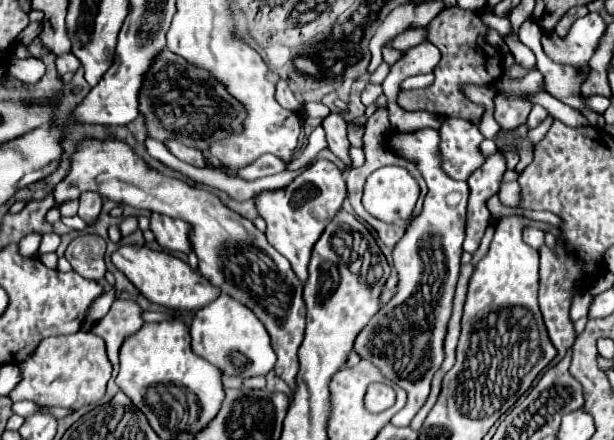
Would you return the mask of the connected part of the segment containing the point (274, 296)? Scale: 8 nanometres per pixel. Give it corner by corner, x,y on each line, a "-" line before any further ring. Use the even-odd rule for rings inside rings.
83,138
81,142
77,142
75,152
71,154
71,168
69,168
67,176
55,186
55,200
57,202
75,200
85,190
97,192
117,204
145,208
145,210
151,210
151,212
157,212
163,216
181,218
183,222
191,224
189,240
191,240
193,252
199,258
199,272
213,286
217,286
223,294
229,294
231,298
243,302
245,306
249,306
255,312
255,316
267,328
273,348
275,348
275,354
277,354
275,374
285,382
295,382
295,370
299,370
297,350
299,350
299,346
303,342
303,334
305,334
305,302
303,302
303,294
301,294
303,282
299,282
299,278
295,278
291,264
267,242
265,234
259,232
251,220
247,220
241,214
227,208
215,194
211,194
203,188
191,186
181,178
173,178
173,176
165,176
165,174
157,172
139,154
135,154
135,150
129,144
125,144
123,140
117,140
117,138
111,138
111,140

